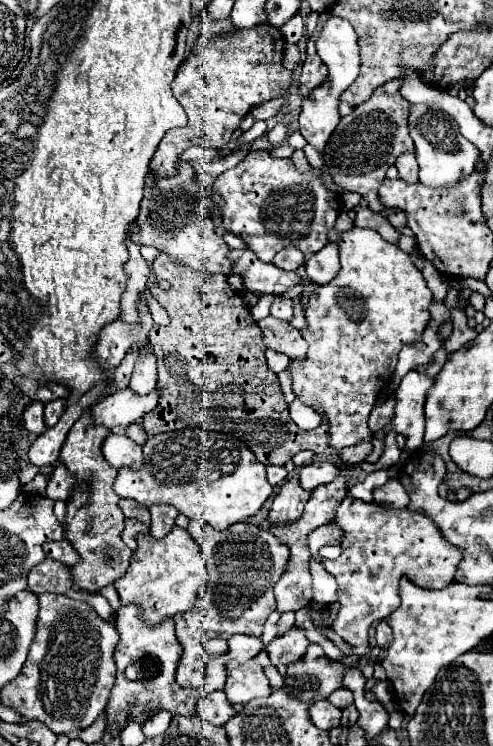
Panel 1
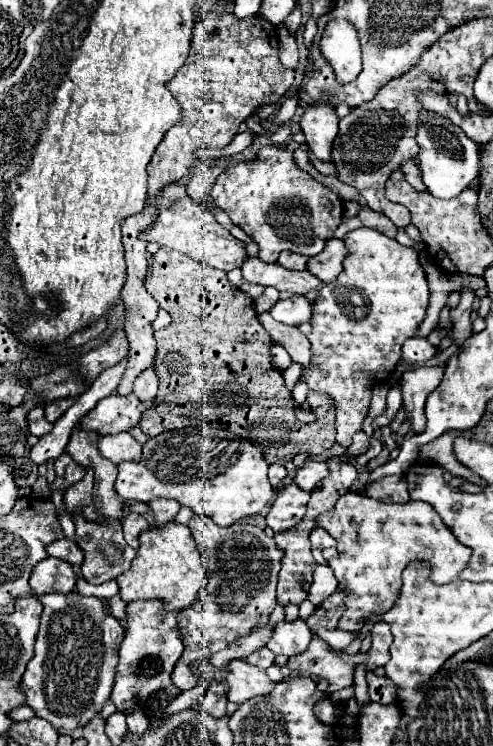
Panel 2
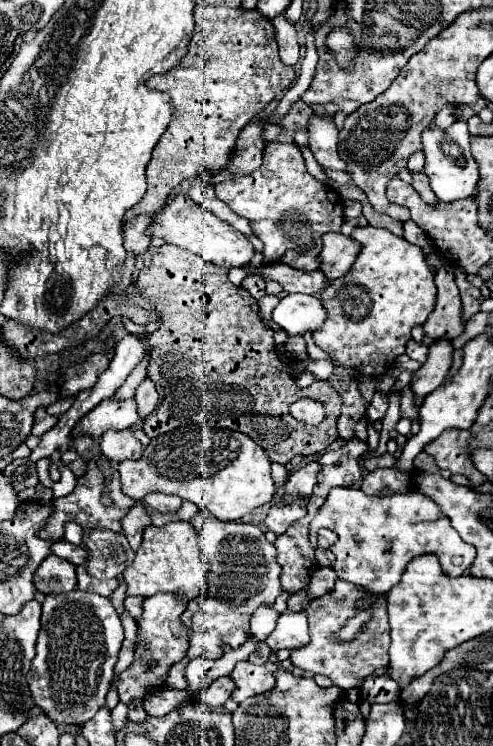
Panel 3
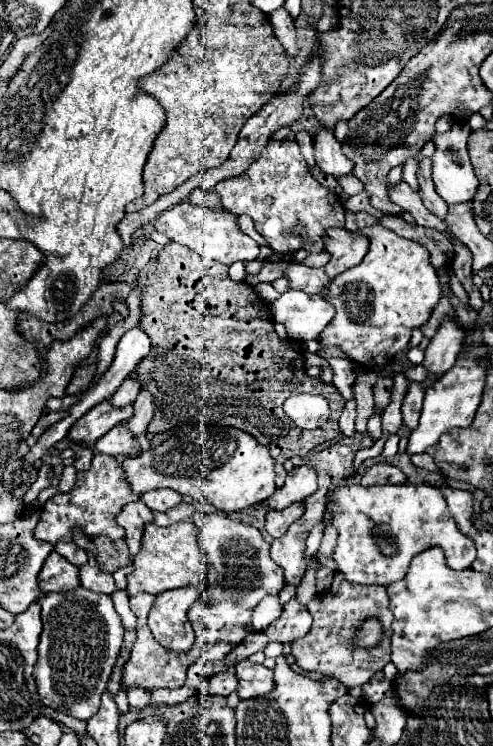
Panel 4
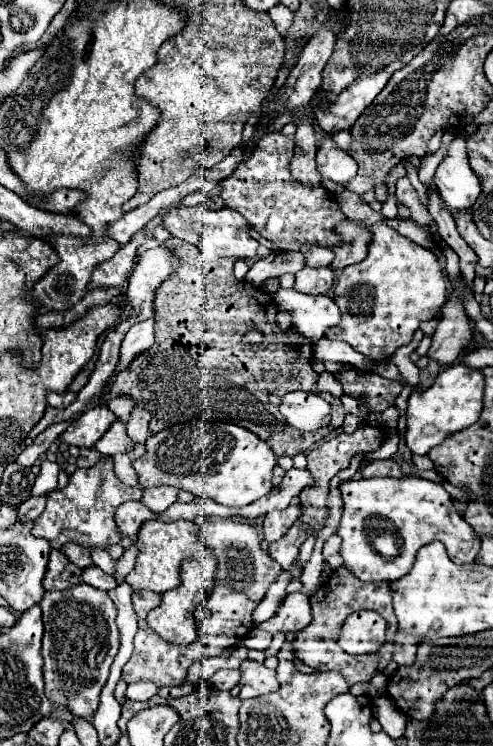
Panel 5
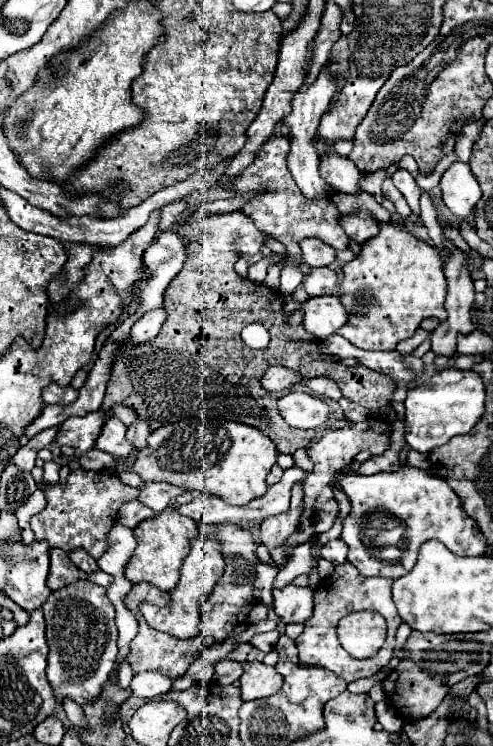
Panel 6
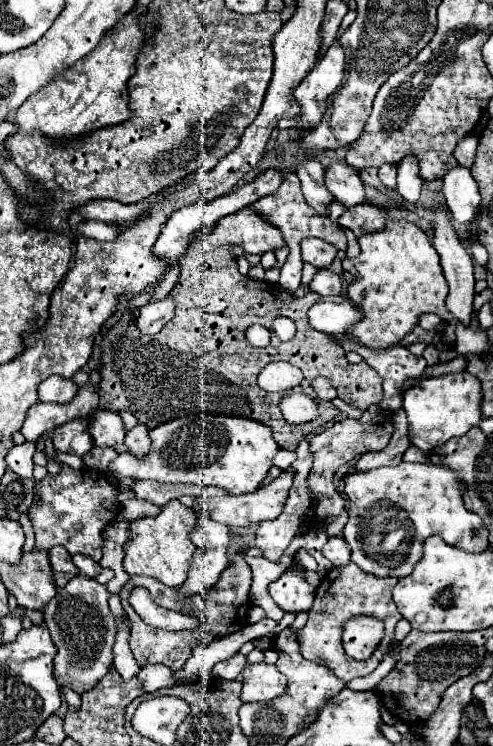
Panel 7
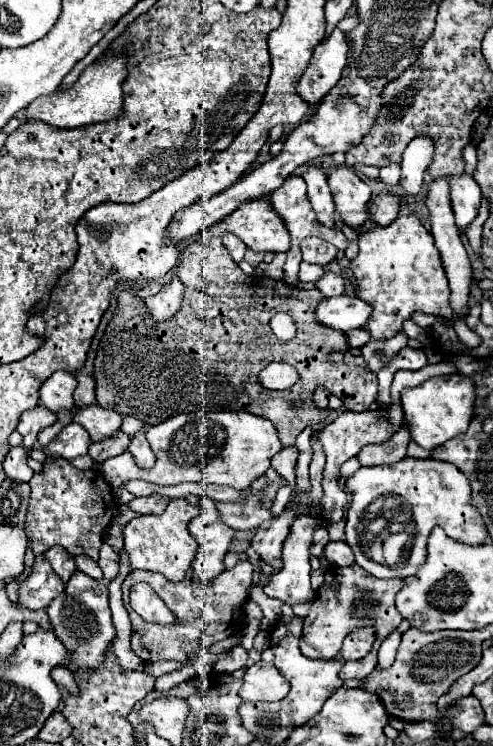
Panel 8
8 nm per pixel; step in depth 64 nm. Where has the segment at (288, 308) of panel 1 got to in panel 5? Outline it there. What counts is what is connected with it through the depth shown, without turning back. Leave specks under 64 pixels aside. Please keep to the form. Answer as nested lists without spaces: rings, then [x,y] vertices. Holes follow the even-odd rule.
[[[280,288],[274,304],[278,310],[290,312],[290,328],[312,342],[318,342],[330,326],[340,322],[340,310],[330,296],[308,296]]]

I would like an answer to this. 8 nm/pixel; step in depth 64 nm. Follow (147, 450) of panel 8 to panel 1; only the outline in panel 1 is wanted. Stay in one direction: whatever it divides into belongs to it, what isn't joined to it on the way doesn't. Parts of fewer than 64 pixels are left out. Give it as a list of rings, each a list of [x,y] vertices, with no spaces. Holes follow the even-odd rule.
[[[140,348],[140,358],[128,384],[136,394],[148,394],[156,386],[156,358],[148,348]]]

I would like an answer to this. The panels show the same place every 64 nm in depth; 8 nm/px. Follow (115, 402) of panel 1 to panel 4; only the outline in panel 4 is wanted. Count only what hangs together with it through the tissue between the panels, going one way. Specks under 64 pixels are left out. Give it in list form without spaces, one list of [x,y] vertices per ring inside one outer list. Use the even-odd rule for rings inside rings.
[[[108,400],[94,406],[86,412],[68,432],[68,438],[74,442],[84,442],[92,446],[100,436],[104,436],[116,424],[126,424],[132,418],[132,404],[124,408],[114,408]]]

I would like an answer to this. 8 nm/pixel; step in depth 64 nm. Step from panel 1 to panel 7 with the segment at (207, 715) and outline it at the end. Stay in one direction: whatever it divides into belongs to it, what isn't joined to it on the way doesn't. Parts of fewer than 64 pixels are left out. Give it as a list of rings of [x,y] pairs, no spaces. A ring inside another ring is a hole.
[[[234,654],[232,658],[228,658],[228,660],[224,660],[224,662],[218,662],[218,664],[214,666],[214,672],[212,672],[212,674],[214,674],[216,678],[222,678],[222,680],[236,680],[244,666],[246,666],[246,656]]]

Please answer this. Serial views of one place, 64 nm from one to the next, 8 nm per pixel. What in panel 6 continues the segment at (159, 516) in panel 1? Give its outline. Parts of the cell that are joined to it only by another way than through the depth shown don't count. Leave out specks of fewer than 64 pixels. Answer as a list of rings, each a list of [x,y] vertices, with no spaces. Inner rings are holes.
[[[150,482],[150,484],[144,484],[138,500],[142,504],[146,504],[148,508],[152,508],[154,512],[162,512],[166,506],[174,504],[176,496],[182,494],[184,490],[178,488],[178,486],[172,486],[172,484],[164,484],[164,482]]]

